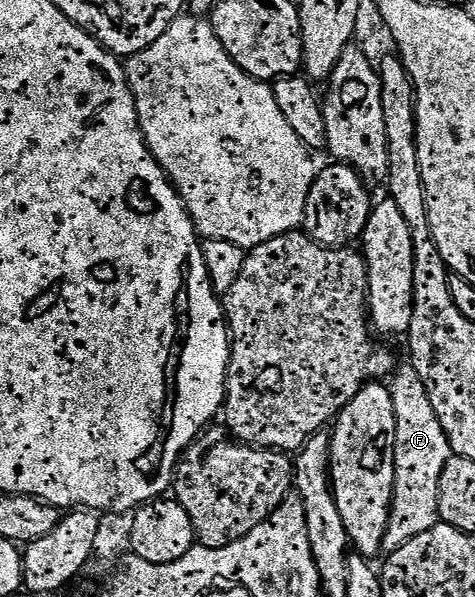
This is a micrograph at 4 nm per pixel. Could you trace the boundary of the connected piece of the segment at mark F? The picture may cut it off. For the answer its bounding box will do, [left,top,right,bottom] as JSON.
[381,363,451,554]

